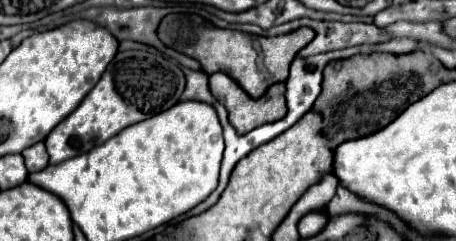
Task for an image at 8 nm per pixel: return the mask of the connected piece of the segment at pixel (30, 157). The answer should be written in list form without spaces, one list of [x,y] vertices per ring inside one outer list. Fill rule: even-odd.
[[[36,143],[36,145],[28,147],[28,149],[24,149],[22,157],[26,161],[28,173],[36,173],[36,171],[40,171],[40,169],[44,169],[48,165],[48,153],[46,153],[44,143]]]

